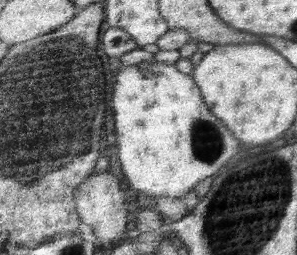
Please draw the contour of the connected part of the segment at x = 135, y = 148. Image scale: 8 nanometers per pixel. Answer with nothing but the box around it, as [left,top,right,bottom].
[113,60,243,197]

